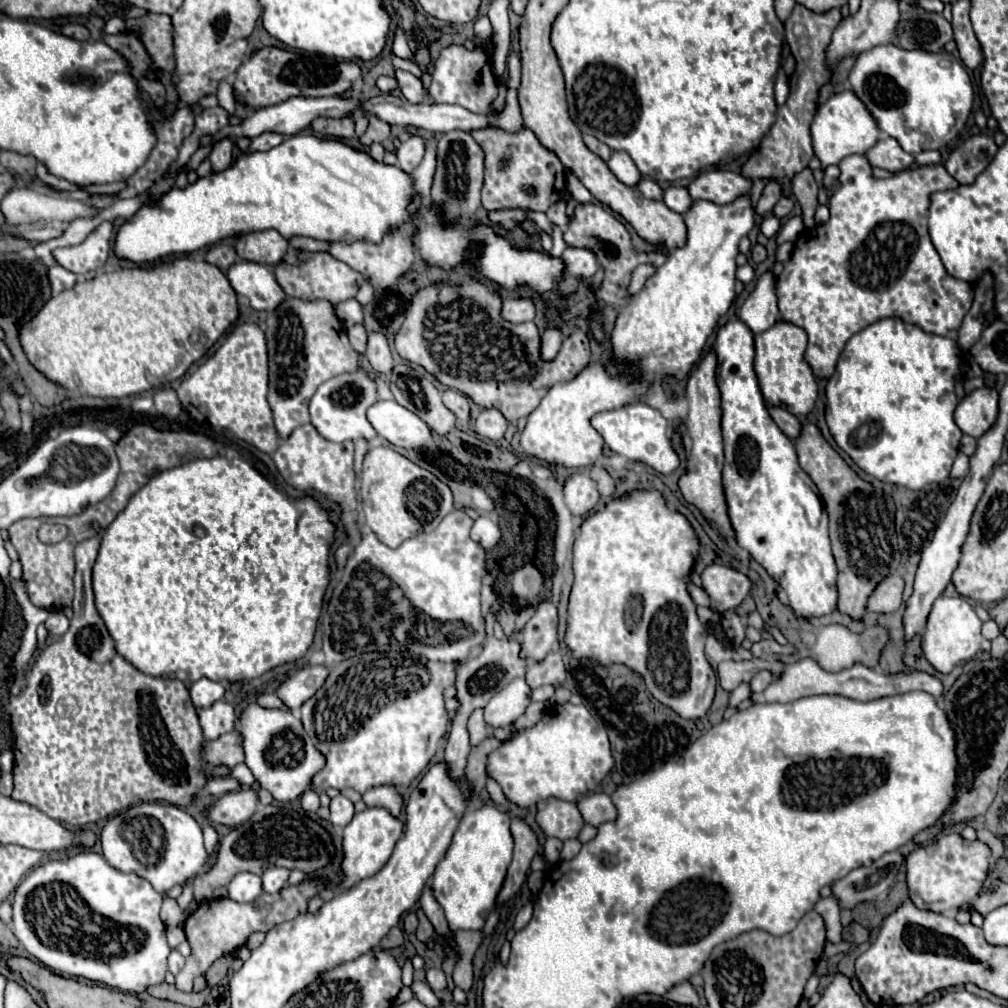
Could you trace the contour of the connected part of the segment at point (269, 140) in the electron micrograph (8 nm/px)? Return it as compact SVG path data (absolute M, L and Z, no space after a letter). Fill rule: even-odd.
M266 131L266 133L262 133L262 135L258 135L251 140L248 151L268 151L268 149L280 145L284 139L286 139L286 135L282 135L282 133Z

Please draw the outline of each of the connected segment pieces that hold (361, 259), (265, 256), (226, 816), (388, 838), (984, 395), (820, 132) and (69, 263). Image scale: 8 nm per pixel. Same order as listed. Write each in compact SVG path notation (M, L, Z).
M402 225L394 231L390 231L382 243L374 245L374 243L352 243L352 245L346 245L346 243L330 243L330 249L328 253L334 255L336 259L348 263L352 269L360 271L372 285L378 285L378 287L392 287L392 283L396 283L402 275L406 275L414 263L414 245L412 245L412 235L414 235L414 227L412 225Z
M276 229L246 233L236 241L238 257L262 265L278 265L288 247L290 243Z
M240 789L236 793L224 795L220 801L212 805L212 809L206 811L208 819L226 825L226 827L236 827L240 823L246 823L258 807L258 793L254 789Z
M368 807L362 813L356 813L354 819L346 825L344 829L344 861L342 861L342 871L344 871L344 881L342 887L354 887L362 879L372 877L384 863L390 859L394 845L398 839L404 835L404 823L390 815L386 807Z
M982 387L976 389L972 395L964 397L958 407L956 407L956 425L962 429L962 433L980 437L984 431L990 431L990 427L996 425L996 415L998 415L998 403L1000 403L1000 393L998 389Z
M846 89L842 93L834 93L826 103L818 107L810 127L810 135L816 157L820 159L822 167L828 167L838 165L844 157L852 153L864 155L878 141L880 129L872 119L872 115L868 113L868 109L864 107L864 103L850 89Z
M104 221L80 245L56 249L54 257L62 267L66 267L68 271L78 273L78 275L84 275L88 271L98 271L98 269L102 269L102 265L108 257L110 237L112 237L112 223Z

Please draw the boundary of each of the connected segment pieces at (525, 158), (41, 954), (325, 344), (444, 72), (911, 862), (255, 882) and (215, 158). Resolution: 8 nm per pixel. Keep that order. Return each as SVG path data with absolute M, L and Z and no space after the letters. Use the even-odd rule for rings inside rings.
M482 129L478 131L478 141L486 151L482 205L488 211L514 209L514 199L522 199L524 205L530 205L534 211L546 211L554 201L564 197L564 165L552 151L542 147L530 129L522 129L516 135L504 133L500 129ZM530 187L534 193L528 193Z
M80 851L72 857L66 857L66 859L50 859L46 863L42 863L40 867L36 867L32 873L28 873L22 883L16 887L14 891L14 897L12 897L12 929L14 929L14 935L18 937L20 945L30 953L34 955L40 963L44 963L50 971L54 973L60 973L60 975L70 975L70 977L84 977L84 979L90 979L90 981L96 981L96 983L102 983L106 987L114 987L114 989L120 989L124 993L144 993L148 985L156 985L156 983L162 983L164 981L164 975L168 973L168 955L170 955L170 947L166 943L166 927L160 919L160 905L162 905L162 895L156 893L152 889L152 885L136 875L136 873L122 873L122 871L116 871L100 853L94 853L94 851Z
M286 297L266 317L266 343L270 359L268 403L274 413L278 435L284 439L296 427L310 421L308 401L320 383L338 373L350 373L358 369L358 353L352 349L332 303L322 299L302 301L296 297Z
M476 41L474 51L468 51L466 47L450 45L440 51L440 57L434 63L432 71L432 83L430 83L430 99L436 103L454 103L462 105L474 113L486 113L492 99L498 93L498 83L492 73L490 55L480 47L480 41Z
M958 833L942 835L934 843L914 849L910 855L906 855L906 881L914 905L924 911L946 913L970 903L974 897L978 897L988 877L990 857L992 851L986 843L978 839L968 841Z
M238 873L228 883L228 897L238 903L250 903L262 893L262 881L258 875L252 873Z
M224 137L224 139L216 141L208 159L210 159L214 171L226 169L234 159L234 139L232 137Z

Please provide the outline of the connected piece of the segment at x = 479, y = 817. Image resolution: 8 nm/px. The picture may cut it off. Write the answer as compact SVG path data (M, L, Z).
M492 805L480 809L470 809L448 847L444 859L438 863L432 879L432 891L436 901L446 913L446 921L452 933L460 929L482 929L490 911L496 905L500 887L508 873L508 863L512 861L512 833L510 817Z

